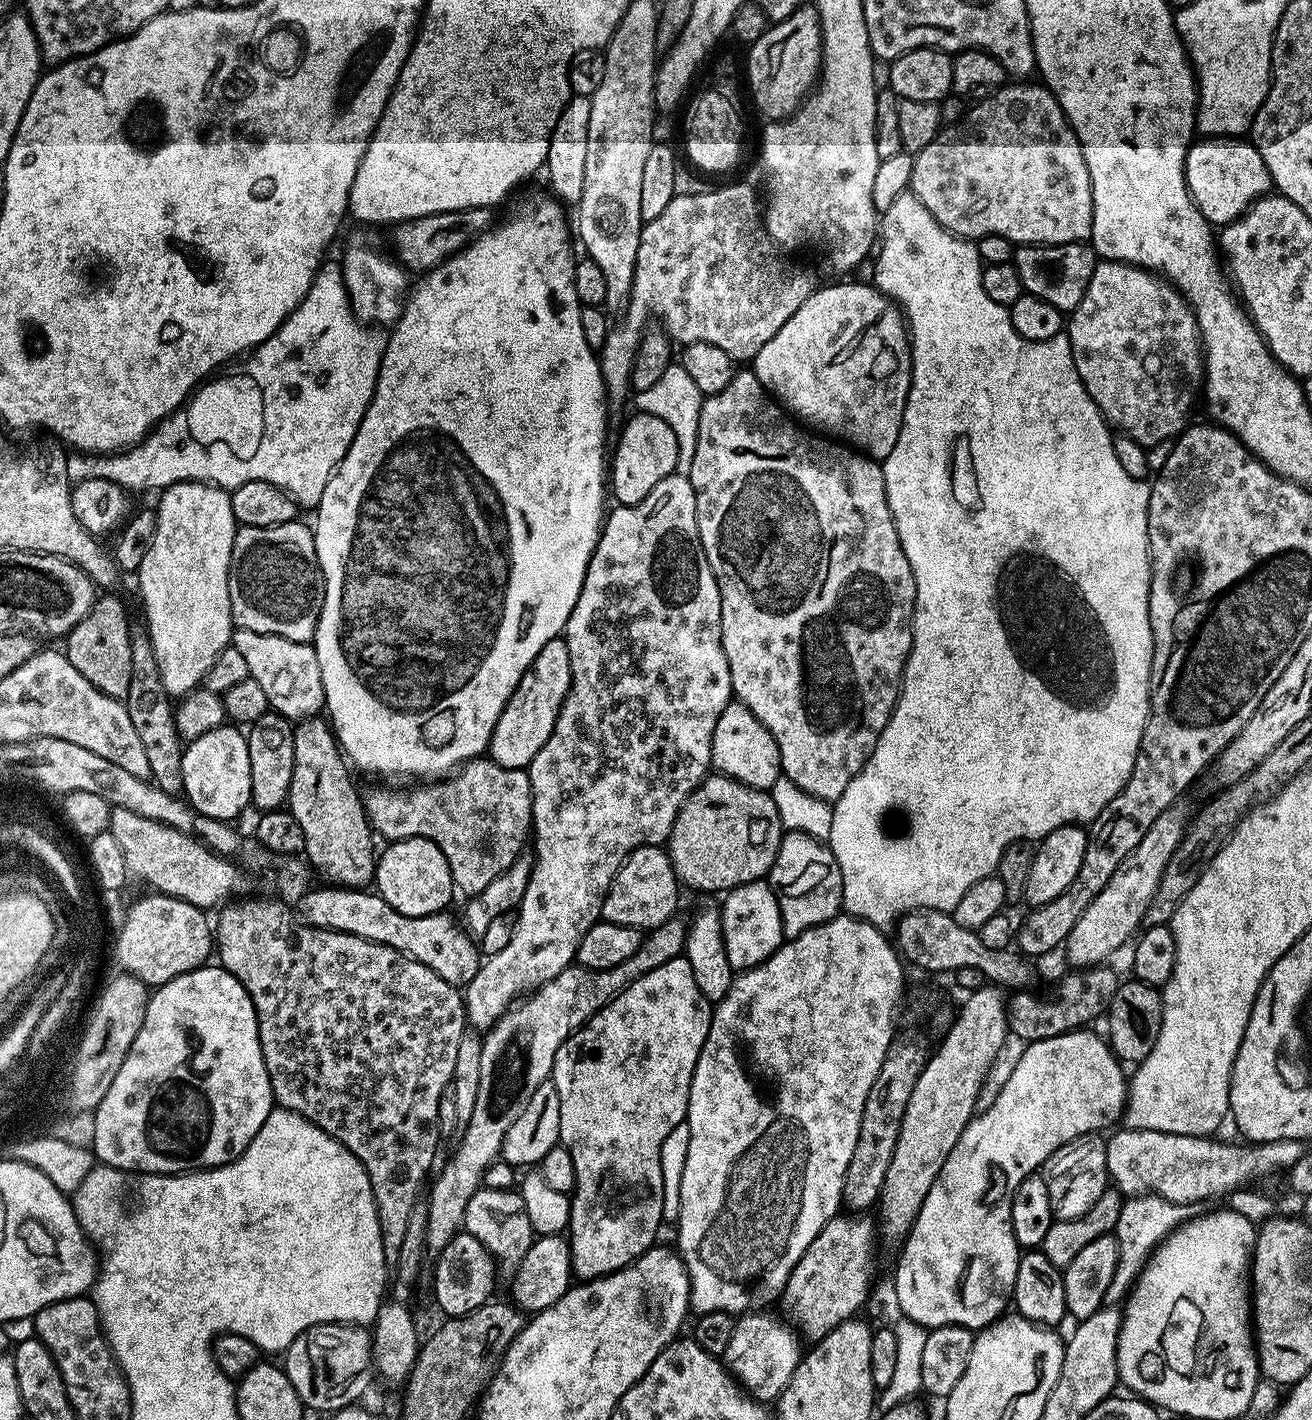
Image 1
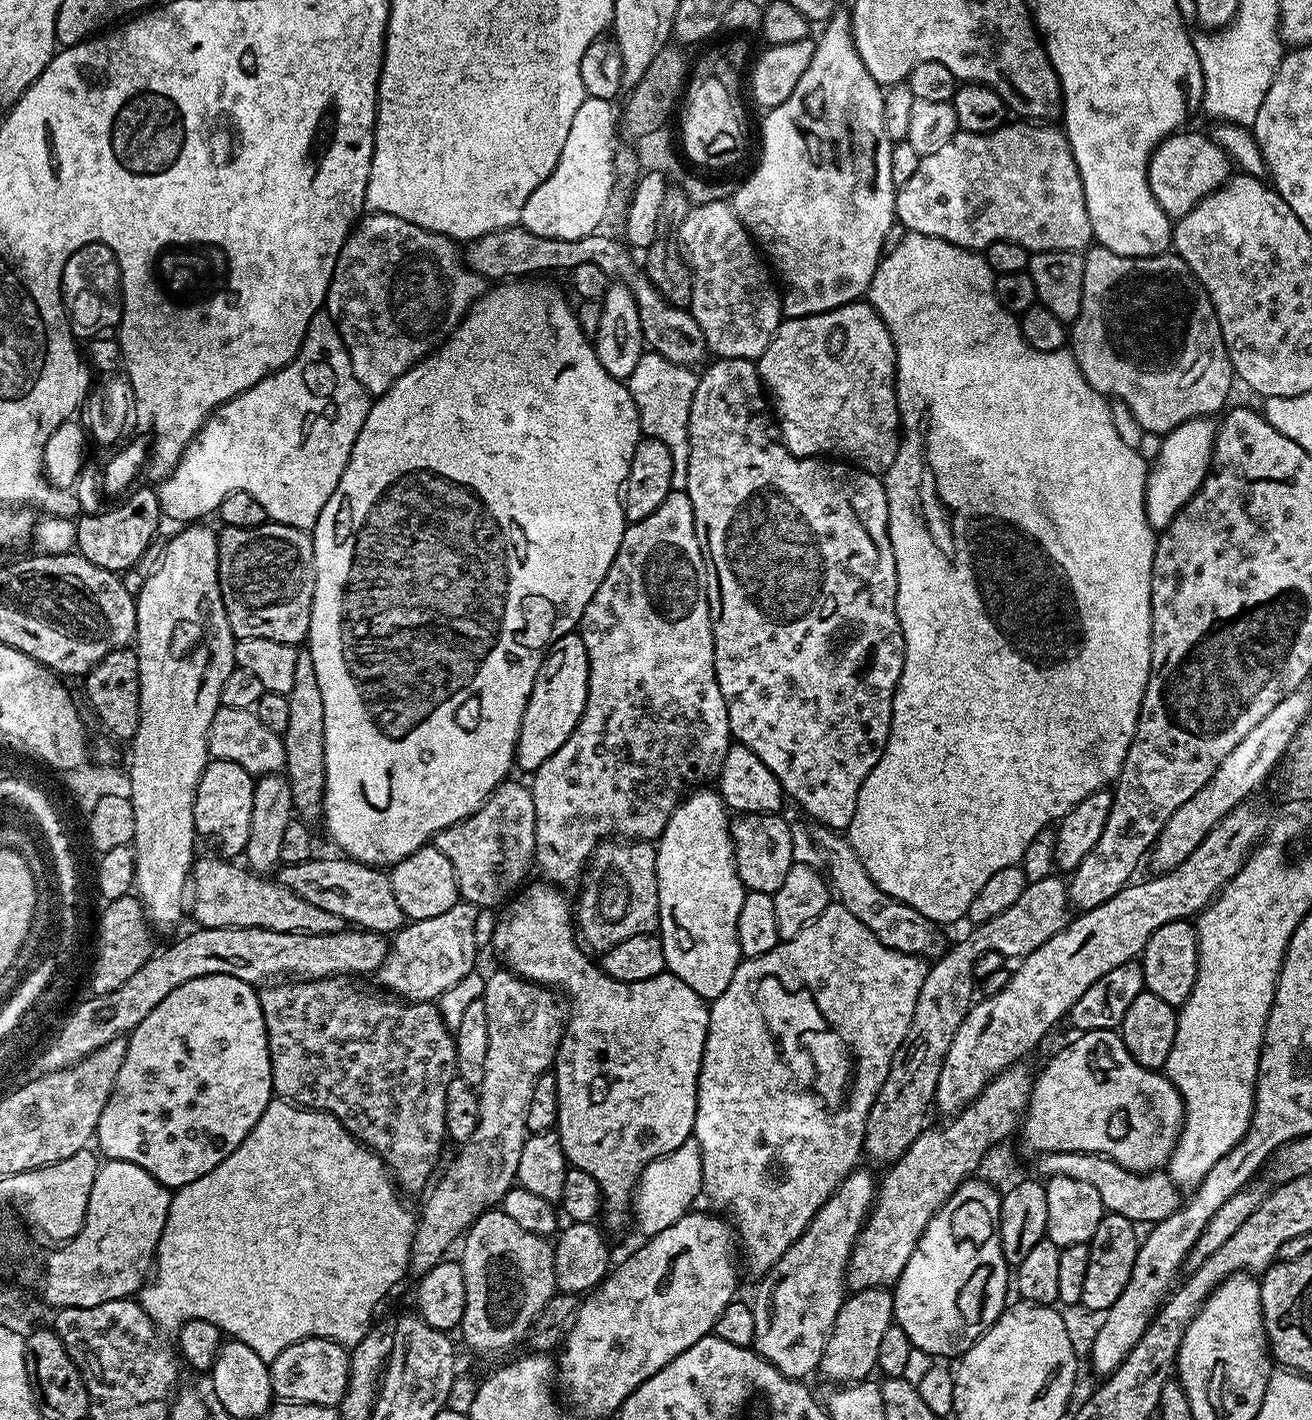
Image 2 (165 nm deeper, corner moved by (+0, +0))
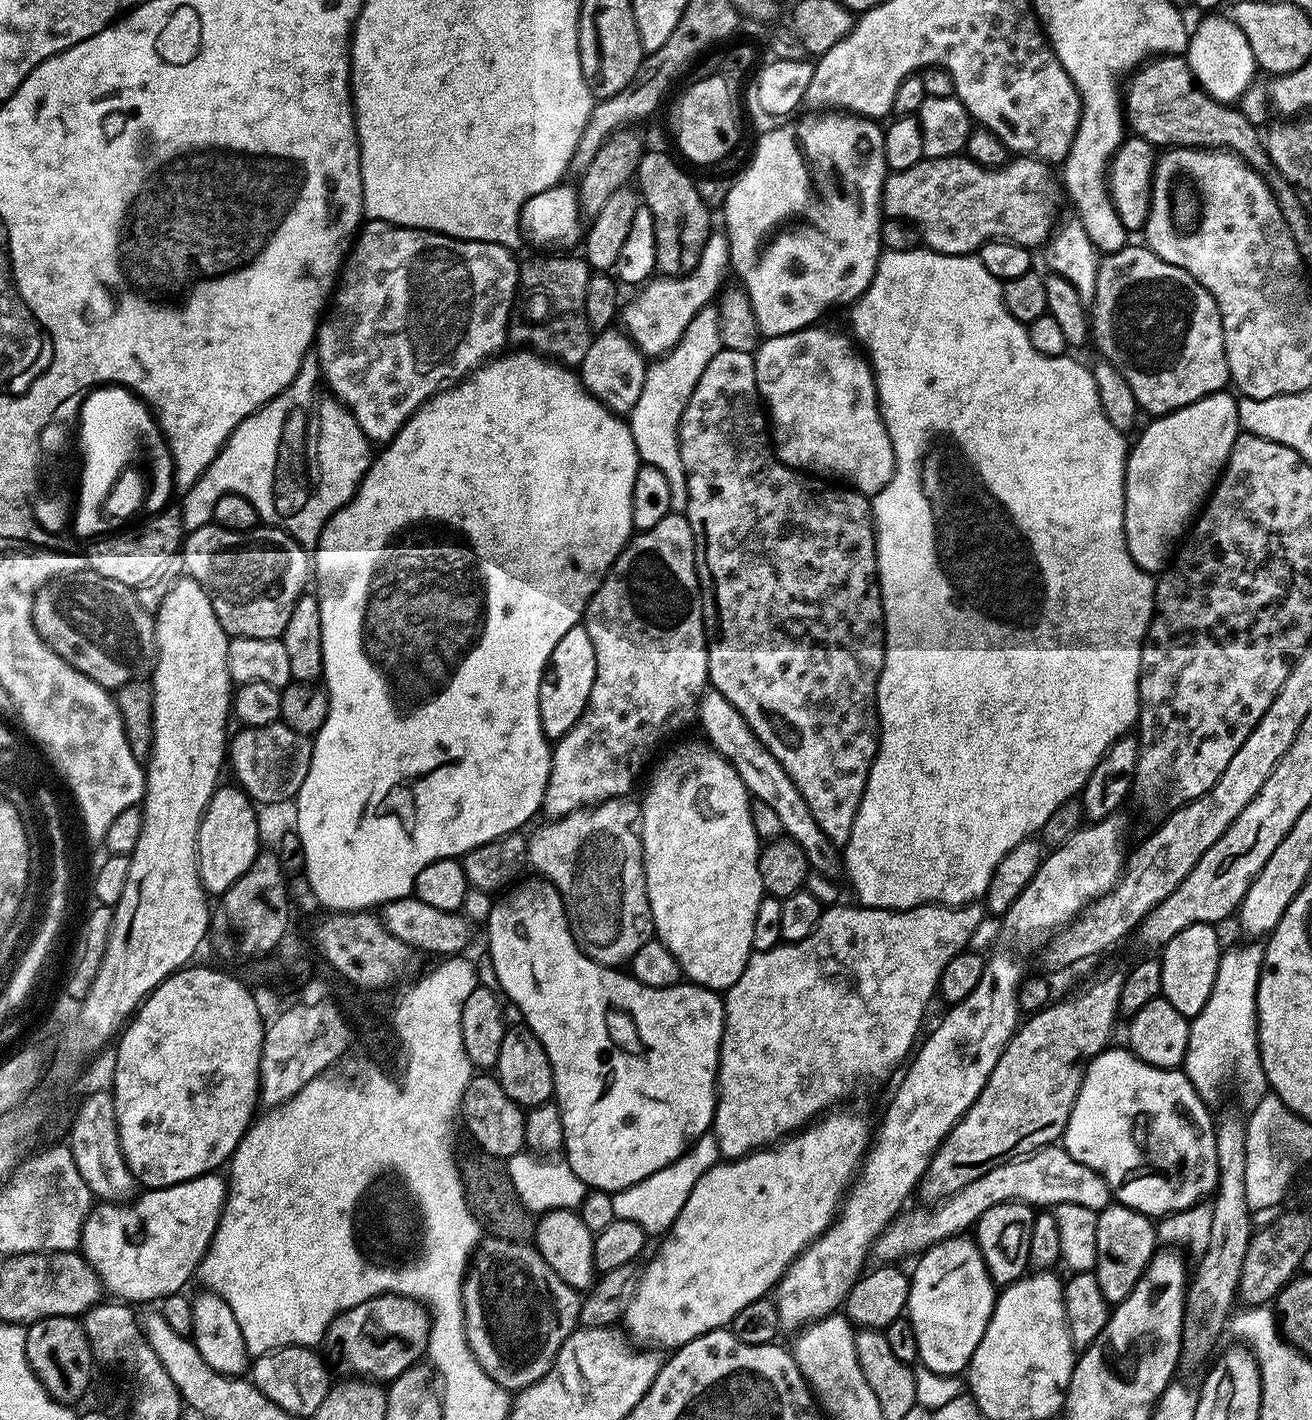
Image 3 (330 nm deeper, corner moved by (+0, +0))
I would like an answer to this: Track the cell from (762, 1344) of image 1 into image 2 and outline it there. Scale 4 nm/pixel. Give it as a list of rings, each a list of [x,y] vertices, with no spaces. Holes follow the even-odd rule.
[[[861,1170],[852,1171],[840,1183],[832,1196],[816,1211],[810,1226],[800,1237],[778,1258],[778,1262],[768,1272],[764,1273],[756,1288],[756,1300],[751,1301],[754,1314],[754,1342],[752,1348],[756,1355],[769,1360],[778,1371],[789,1380],[803,1381],[804,1376],[815,1373],[820,1367],[820,1359],[828,1341],[828,1331],[832,1328],[834,1318],[846,1299],[846,1273],[848,1259],[856,1239],[860,1237],[860,1229],[864,1227],[872,1202],[876,1199],[878,1187],[877,1177]]]

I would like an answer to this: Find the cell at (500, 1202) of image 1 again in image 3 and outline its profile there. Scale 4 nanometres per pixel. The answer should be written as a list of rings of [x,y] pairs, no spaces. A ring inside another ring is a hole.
[[[485,1239],[472,1253],[462,1290],[464,1329],[470,1350],[493,1382],[515,1394],[548,1373],[558,1350],[562,1350],[562,1342],[566,1342],[566,1338],[578,1327],[580,1302],[577,1289],[566,1286],[566,1282],[562,1282],[562,1278],[546,1266],[542,1254],[538,1254],[531,1243]]]

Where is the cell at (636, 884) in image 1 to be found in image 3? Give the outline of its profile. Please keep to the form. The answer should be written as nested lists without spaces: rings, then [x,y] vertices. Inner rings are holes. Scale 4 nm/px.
[[[632,798],[604,800],[601,804],[555,817],[545,828],[527,837],[528,864],[536,867],[540,871],[537,873],[556,887],[580,949],[599,964],[627,965],[632,956],[638,954],[638,949],[654,936],[639,823],[640,804],[637,801]]]

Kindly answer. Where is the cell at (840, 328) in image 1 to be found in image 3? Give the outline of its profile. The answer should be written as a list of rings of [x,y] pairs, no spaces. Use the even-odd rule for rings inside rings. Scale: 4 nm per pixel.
[[[809,326],[790,334],[761,339],[760,347],[754,353],[756,389],[770,417],[770,439],[776,459],[797,470],[812,467],[820,472],[829,472],[837,476],[832,478],[872,498],[888,485],[896,469],[892,439],[884,419],[880,417],[876,377],[872,374],[872,365],[868,363],[865,353],[857,347],[851,335],[843,336],[840,332],[820,327]]]

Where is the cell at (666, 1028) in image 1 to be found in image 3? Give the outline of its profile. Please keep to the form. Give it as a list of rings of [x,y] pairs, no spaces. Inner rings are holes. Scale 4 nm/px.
[[[521,879],[493,903],[486,925],[488,956],[492,959],[492,972],[496,975],[497,982],[500,983],[499,991],[505,997],[508,995],[520,1007],[520,1012],[524,1015],[523,1023],[535,1034],[538,1042],[542,1042],[542,1046],[550,1058],[550,1066],[554,1074],[554,1103],[562,1114],[563,1159],[570,1166],[570,1170],[574,1170],[574,1174],[578,1174],[578,1178],[582,1178],[582,1182],[589,1189],[615,1194],[624,1188],[642,1182],[643,1179],[662,1170],[663,1167],[670,1166],[701,1135],[711,1129],[716,1109],[716,1071],[720,1069],[724,1001],[719,991],[703,988],[701,984],[681,982],[674,986],[655,988],[638,982],[627,971],[621,970],[619,967],[599,964],[596,960],[592,960],[580,949],[580,943],[574,938],[572,927],[568,924],[564,903],[556,887],[549,880],[535,879]]]

